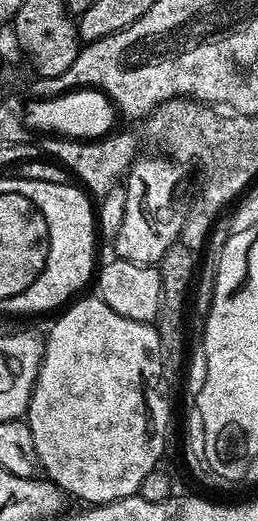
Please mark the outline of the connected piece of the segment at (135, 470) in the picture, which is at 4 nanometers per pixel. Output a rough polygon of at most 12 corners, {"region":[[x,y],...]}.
{"region":[[76,298],[29,408],[42,474],[98,505],[160,466],[156,328]]}

